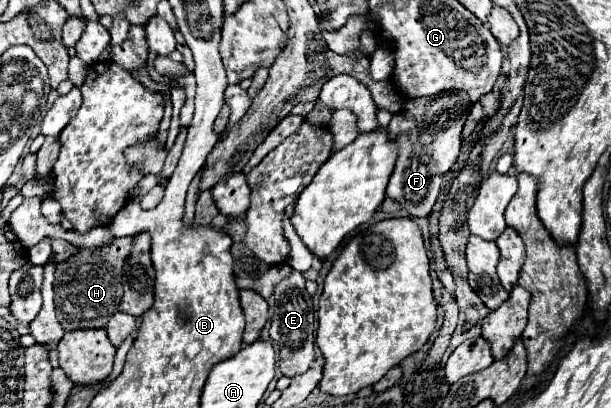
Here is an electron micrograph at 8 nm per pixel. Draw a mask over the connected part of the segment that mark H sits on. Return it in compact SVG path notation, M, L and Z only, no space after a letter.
M133 237L115 239L107 247L81 249L81 253L63 261L55 269L55 311L65 331L105 329L107 321L119 311L123 297L123 265L131 255Z

